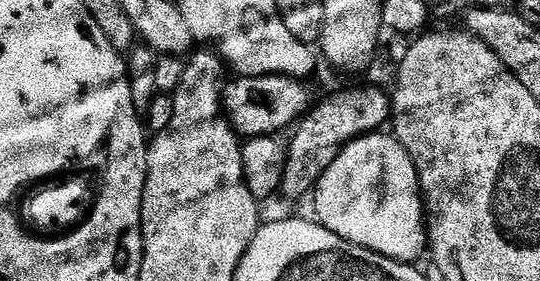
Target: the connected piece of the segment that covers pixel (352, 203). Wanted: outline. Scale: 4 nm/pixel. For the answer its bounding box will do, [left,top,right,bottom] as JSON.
[311,130,425,258]

